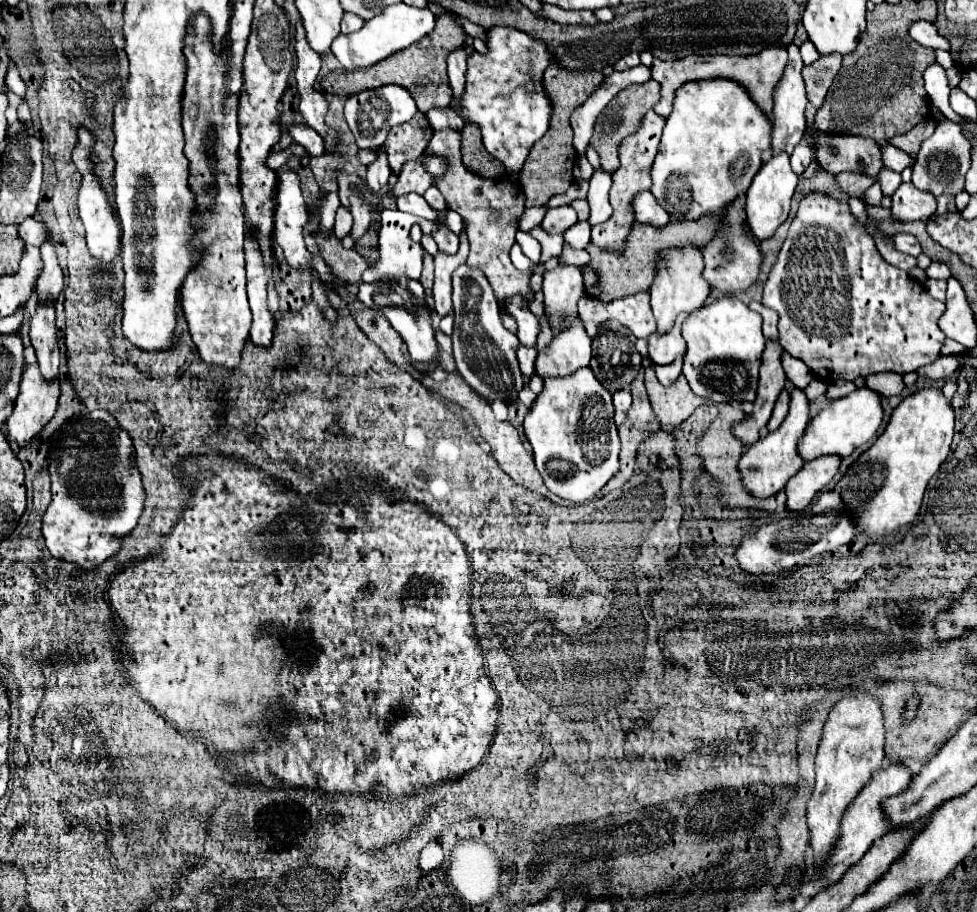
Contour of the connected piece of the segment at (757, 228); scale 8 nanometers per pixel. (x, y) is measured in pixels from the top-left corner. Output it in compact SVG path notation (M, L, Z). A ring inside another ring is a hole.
M788 154L774 156L754 176L754 182L750 184L750 188L746 192L746 214L748 214L748 228L758 238L758 242L772 238L774 232L778 230L778 226L784 224L784 220L788 218L790 200L794 196L796 184L798 184L798 176L790 168Z

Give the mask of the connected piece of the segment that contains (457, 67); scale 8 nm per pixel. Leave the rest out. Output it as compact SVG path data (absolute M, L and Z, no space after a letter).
M458 48L454 52L450 52L448 56L448 76L450 76L450 86L454 90L454 98L458 94L462 94L462 82L464 82L464 74L466 74L466 50Z

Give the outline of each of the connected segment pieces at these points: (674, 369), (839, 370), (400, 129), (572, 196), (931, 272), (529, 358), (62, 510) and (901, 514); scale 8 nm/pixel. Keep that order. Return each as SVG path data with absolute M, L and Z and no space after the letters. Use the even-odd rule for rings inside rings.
M683 357L677 358L668 365L654 364L654 370L659 382L663 386L670 386L682 372Z
M820 192L802 198L778 260L764 284L762 304L780 316L778 332L782 348L800 358L822 382L856 380L858 376L876 372L914 372L934 362L946 340L938 328L946 306L930 298L920 280L888 264L878 254L872 236L858 224L848 202Z
M416 112L410 122L404 122L402 126L394 126L394 130L390 130L386 142L380 148L384 148L388 166L396 176L400 176L402 166L408 160L414 160L424 152L426 144L432 138L432 132L434 130L430 128L422 112Z
M588 180L574 182L574 186L570 186L562 196L554 196L554 198L546 204L546 210L556 208L556 206L560 206L560 204L570 204L570 202L574 202L574 200L582 200L582 198L586 198L586 192L588 192Z
M932 262L926 270L926 276L928 278L942 278L942 280L948 280L952 274L950 274L950 268L942 262Z
M518 346L518 364L524 376L532 376L534 374L534 360L538 350L536 348L526 348L526 346Z
M78 416L78 418L72 418L68 420L62 428L58 428L52 438L50 438L50 452L48 452L48 468L50 468L50 476L52 476L52 494L54 494L54 500L48 508L48 512L44 514L42 518L42 534L46 538L46 546L50 550L50 554L54 558L62 558L66 562L74 562L74 564L80 564L82 568L94 568L98 564L102 564L106 558L114 556L118 552L118 548L122 546L122 536L130 534L130 530L136 528L138 524L138 518L142 514L142 506L144 506L144 490L142 490L142 482L140 482L140 472L138 468L134 466L134 448L132 448L132 440L128 436L128 432L122 432L122 428L118 426L118 422L114 418L100 418L100 420L92 420L90 416Z
M934 386L906 396L894 408L886 430L836 484L850 514L868 536L890 536L918 516L928 480L950 454L952 436L954 408Z

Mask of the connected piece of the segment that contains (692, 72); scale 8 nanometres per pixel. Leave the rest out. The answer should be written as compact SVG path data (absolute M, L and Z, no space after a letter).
M764 48L760 54L754 56L686 56L680 60L658 60L654 58L650 72L652 78L660 84L660 102L654 106L654 112L660 116L668 116L672 110L672 98L674 92L690 82L690 80L704 80L704 78L718 78L718 76L726 76L732 80L738 80L742 86L746 86L746 90L750 92L752 100L766 112L772 112L772 94L776 90L776 84L782 80L784 68L788 62L788 54L786 48Z

